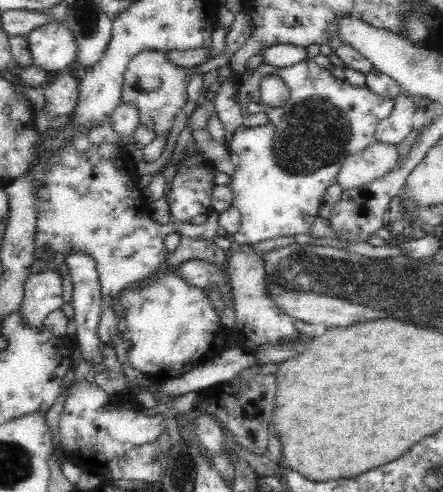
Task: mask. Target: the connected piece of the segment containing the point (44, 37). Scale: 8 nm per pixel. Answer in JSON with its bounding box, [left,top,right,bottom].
[27,23,77,71]

